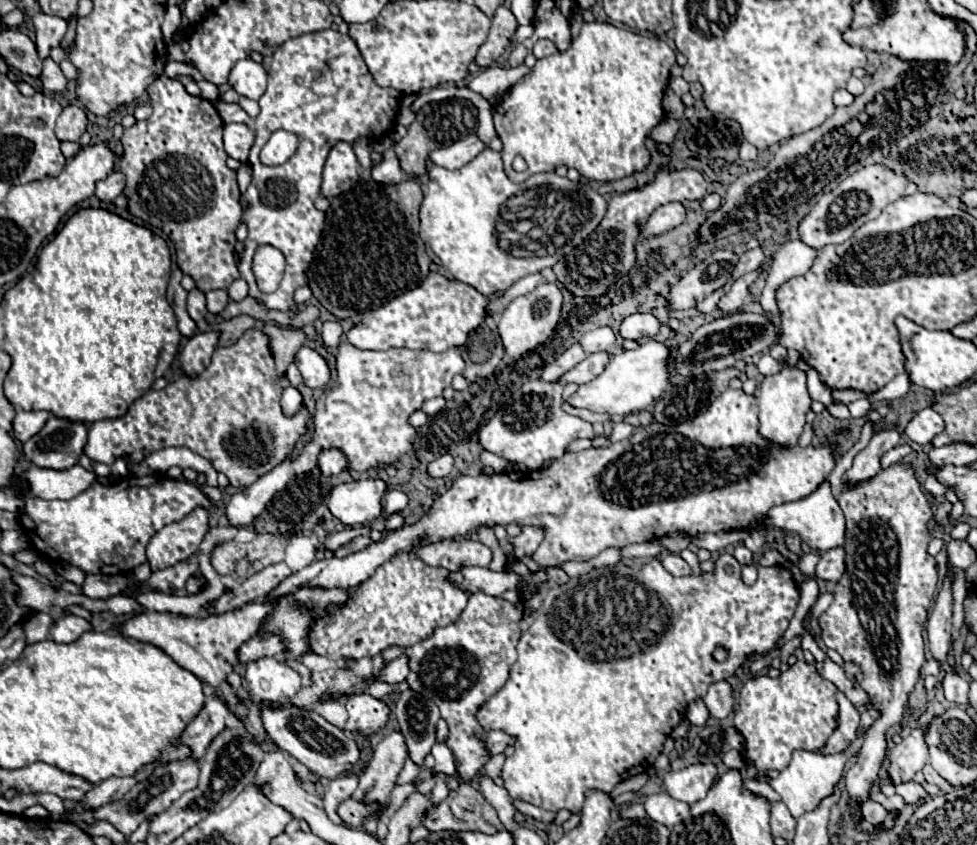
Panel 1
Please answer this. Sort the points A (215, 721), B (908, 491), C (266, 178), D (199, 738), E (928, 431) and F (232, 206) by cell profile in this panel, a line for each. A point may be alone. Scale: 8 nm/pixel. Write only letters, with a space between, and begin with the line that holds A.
A D
B
C
E
F

